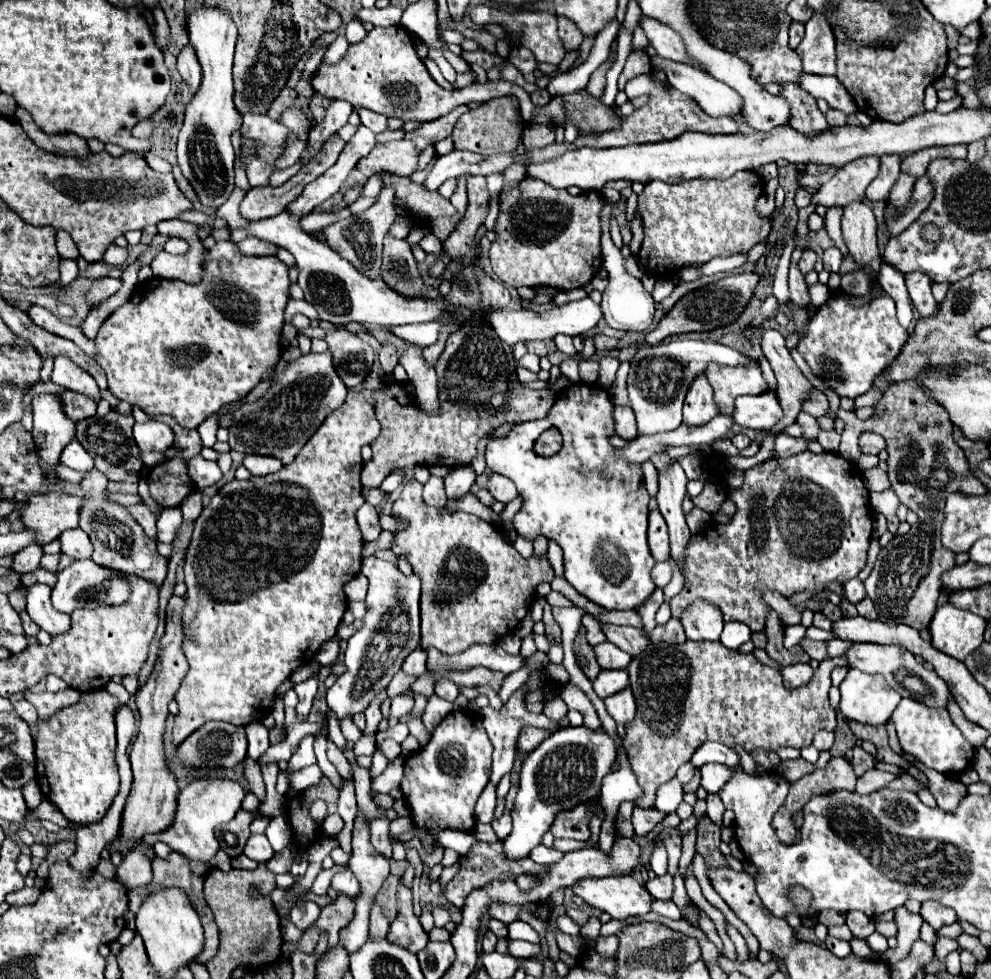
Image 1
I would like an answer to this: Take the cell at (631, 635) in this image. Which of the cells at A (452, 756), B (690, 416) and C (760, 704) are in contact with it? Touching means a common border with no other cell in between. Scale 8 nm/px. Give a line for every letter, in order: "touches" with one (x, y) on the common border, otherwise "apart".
A: apart
B: apart
C: touches (640, 653)

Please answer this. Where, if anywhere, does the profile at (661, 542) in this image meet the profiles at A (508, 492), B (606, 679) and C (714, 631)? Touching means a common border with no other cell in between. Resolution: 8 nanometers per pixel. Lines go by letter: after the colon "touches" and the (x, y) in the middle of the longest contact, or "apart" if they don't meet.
A: apart
B: apart
C: apart

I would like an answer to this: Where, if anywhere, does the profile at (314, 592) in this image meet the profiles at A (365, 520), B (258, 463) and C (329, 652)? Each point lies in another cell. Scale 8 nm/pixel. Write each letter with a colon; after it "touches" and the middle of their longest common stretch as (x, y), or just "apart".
A: touches (357, 522)
B: touches (268, 473)
C: touches (321, 645)

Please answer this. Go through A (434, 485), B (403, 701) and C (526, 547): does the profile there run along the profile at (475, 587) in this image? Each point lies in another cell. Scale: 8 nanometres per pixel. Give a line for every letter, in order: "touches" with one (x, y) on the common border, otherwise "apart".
A: touches (426, 503)
B: apart
C: touches (520, 554)

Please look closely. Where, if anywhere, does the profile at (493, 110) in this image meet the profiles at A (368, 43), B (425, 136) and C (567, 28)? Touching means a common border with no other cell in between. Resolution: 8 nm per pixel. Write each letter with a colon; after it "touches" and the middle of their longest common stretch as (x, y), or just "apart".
A: touches (507, 95)
B: touches (456, 121)
C: apart

